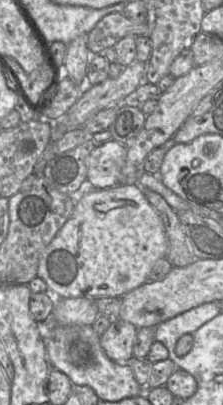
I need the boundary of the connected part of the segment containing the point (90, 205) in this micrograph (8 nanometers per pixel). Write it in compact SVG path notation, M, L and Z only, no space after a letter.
M137 183L101 189L86 187L78 194L70 217L42 252L37 276L45 281L55 299L123 297L147 281L157 261L166 256L167 248L163 221Z

